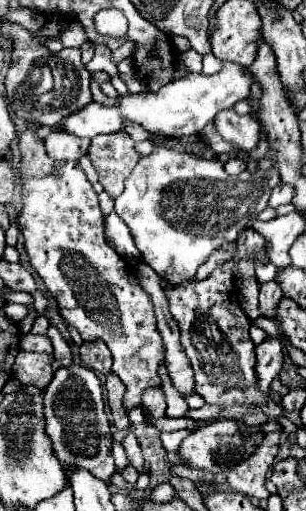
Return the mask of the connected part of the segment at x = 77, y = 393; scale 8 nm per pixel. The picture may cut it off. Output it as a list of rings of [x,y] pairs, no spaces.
[[[75,364],[57,368],[43,390],[43,418],[45,434],[49,436],[55,458],[63,464],[65,472],[71,468],[85,468],[103,482],[115,474],[115,462],[111,456],[111,424],[105,414],[103,392],[95,372]]]

